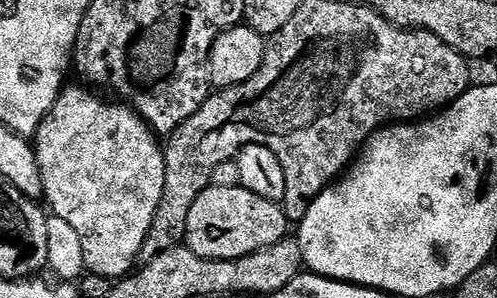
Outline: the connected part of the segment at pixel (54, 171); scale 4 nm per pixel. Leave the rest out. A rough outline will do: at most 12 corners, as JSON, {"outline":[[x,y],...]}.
{"outline":[[69,83],[35,134],[43,201],[86,270],[134,272],[165,150]]}

